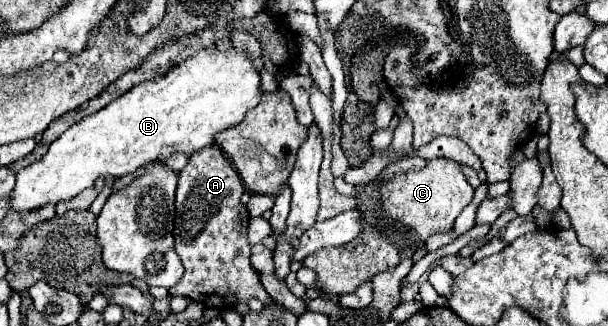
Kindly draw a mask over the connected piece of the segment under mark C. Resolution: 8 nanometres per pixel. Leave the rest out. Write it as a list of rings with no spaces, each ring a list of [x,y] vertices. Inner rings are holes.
[[[432,158],[420,170],[396,174],[390,180],[372,180],[356,186],[356,208],[362,214],[364,230],[356,236],[356,246],[324,246],[304,258],[304,264],[318,276],[318,286],[332,294],[354,292],[384,268],[394,268],[400,260],[414,256],[428,236],[450,230],[456,216],[472,202],[474,188],[466,182],[456,160]]]

